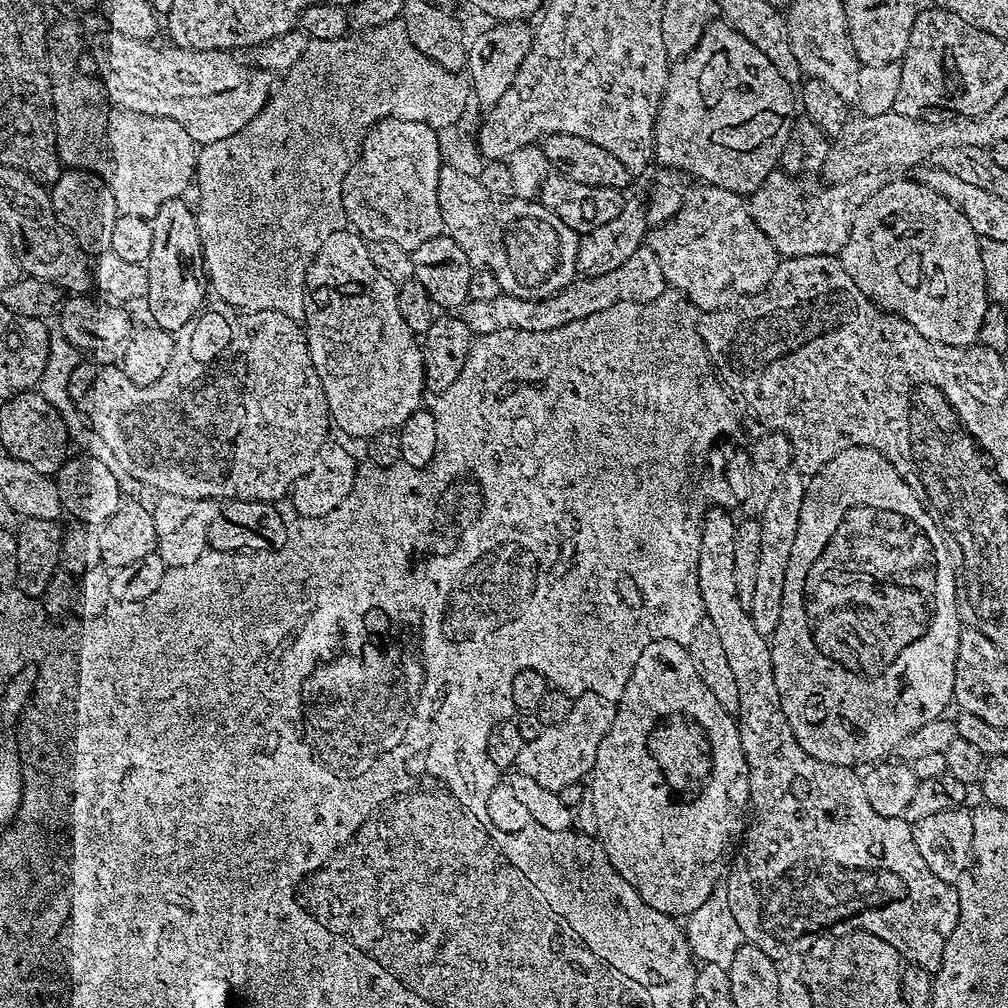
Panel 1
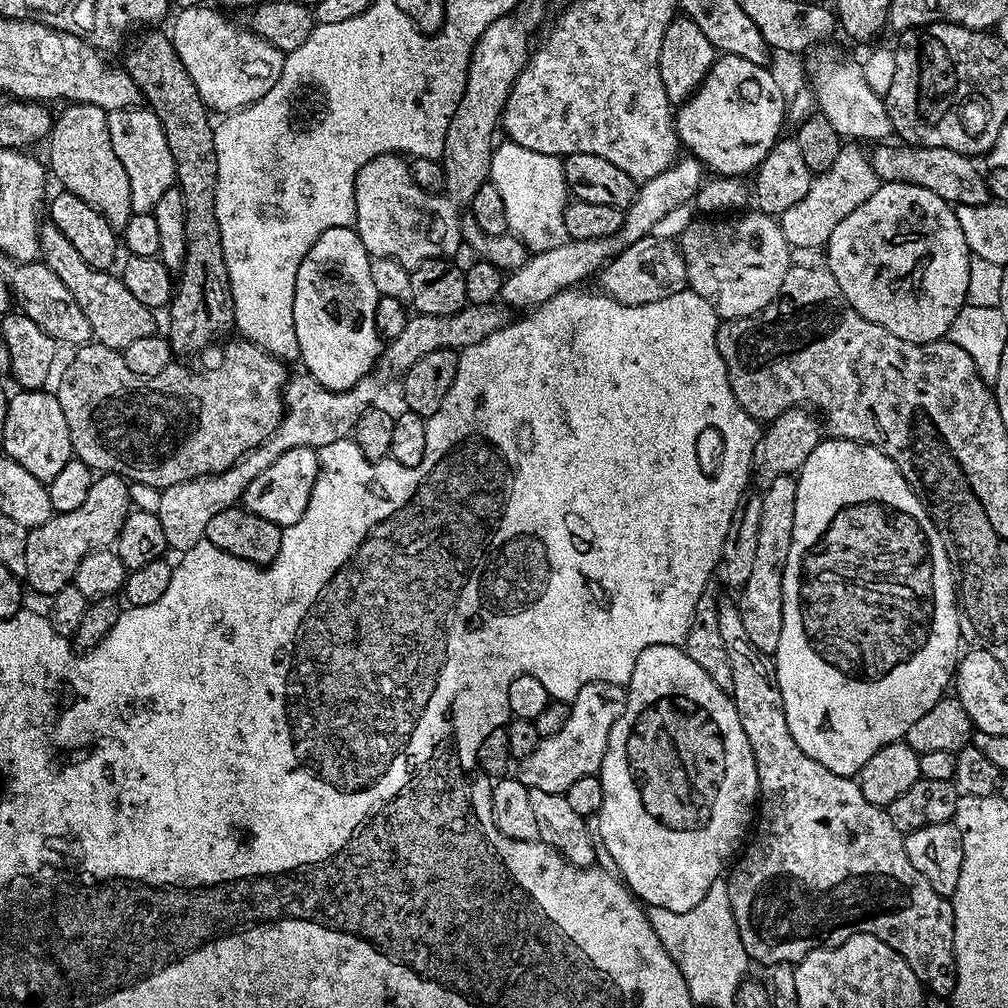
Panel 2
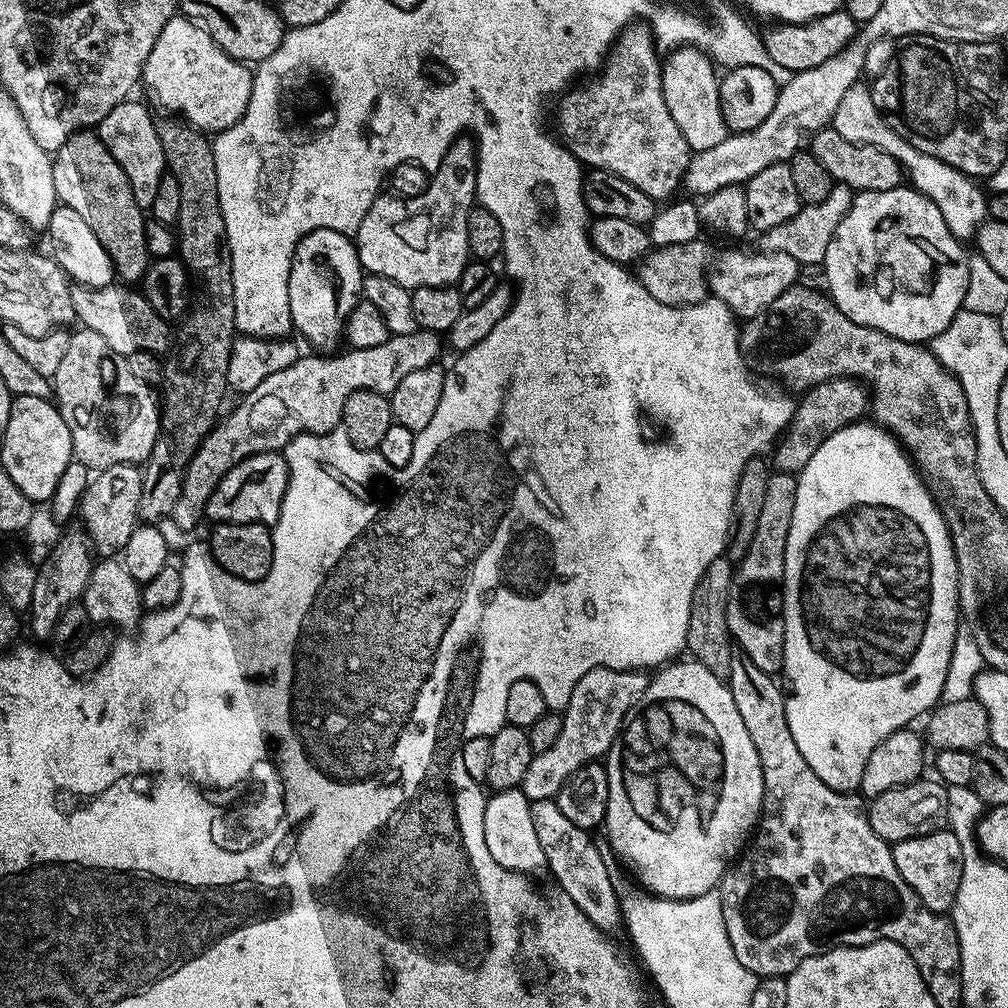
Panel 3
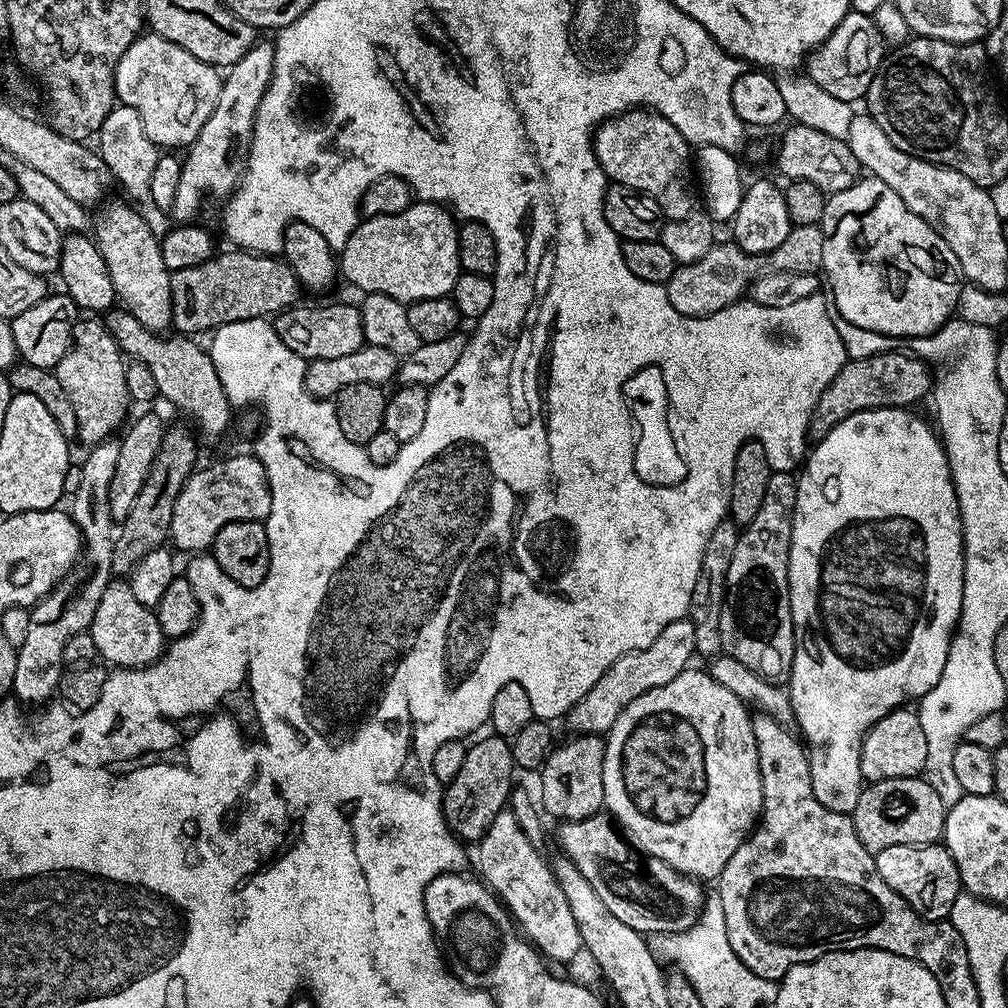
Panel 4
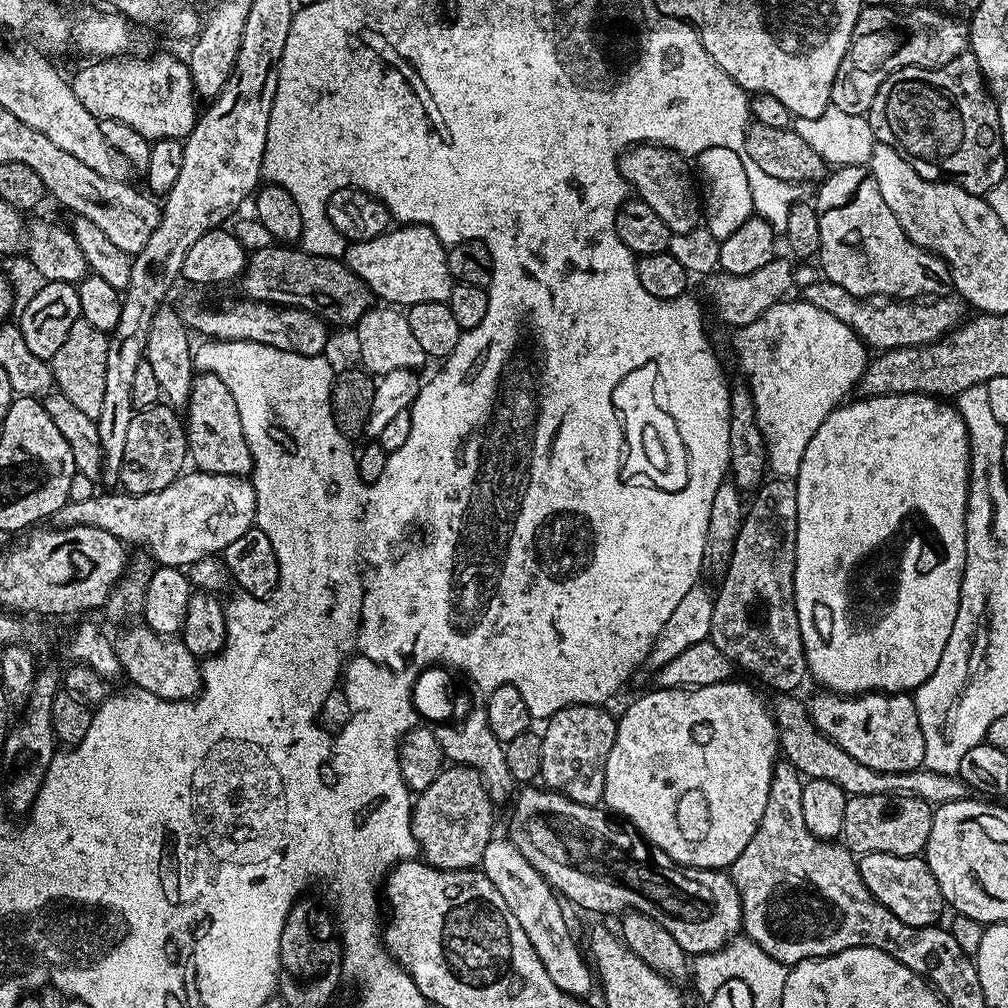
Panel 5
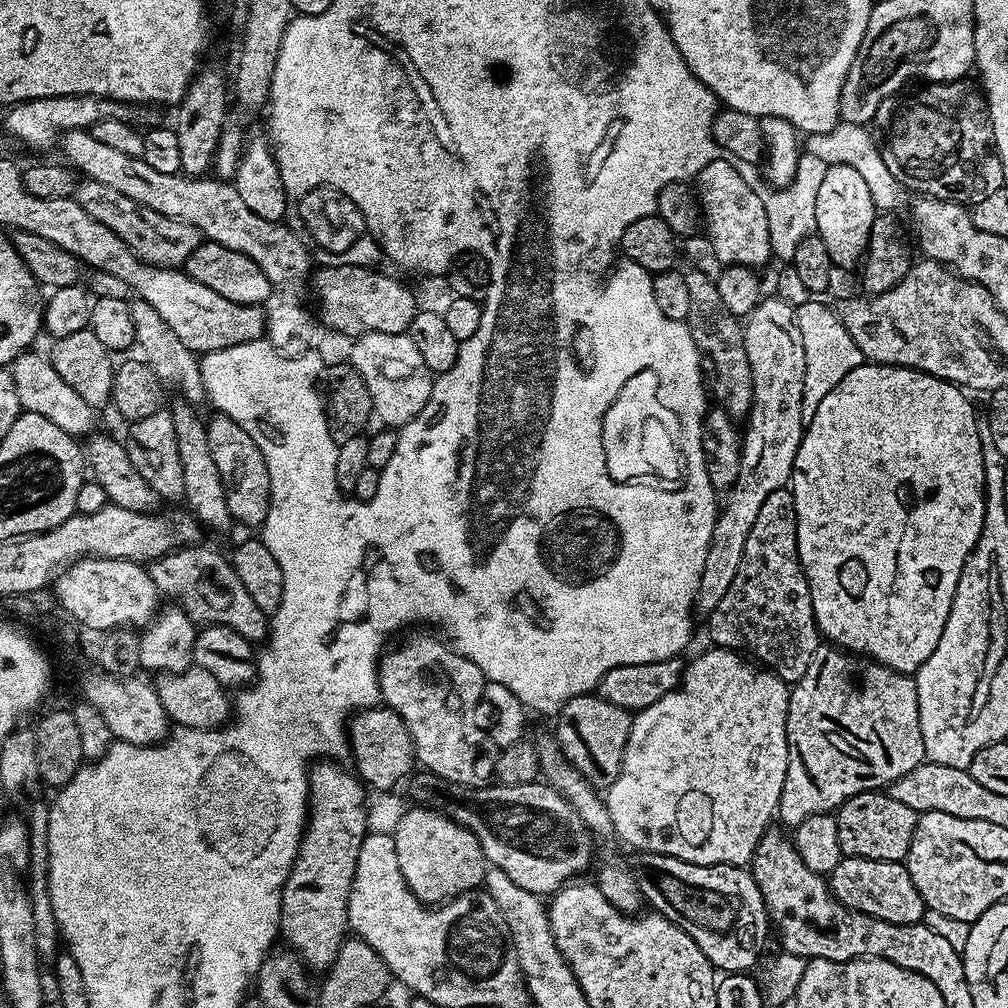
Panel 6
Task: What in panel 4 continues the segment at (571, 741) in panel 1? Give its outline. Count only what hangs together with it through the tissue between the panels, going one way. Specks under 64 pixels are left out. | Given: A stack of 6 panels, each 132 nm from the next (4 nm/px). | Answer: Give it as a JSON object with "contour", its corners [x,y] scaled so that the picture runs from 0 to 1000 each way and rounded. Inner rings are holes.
{"contour":[[[686,613],[670,615],[661,621],[661,625],[657,625],[657,629],[653,629],[653,633],[649,633],[649,637],[645,637],[645,641],[621,647],[617,653],[613,653],[613,657],[609,657],[609,661],[605,661],[601,669],[597,669],[597,673],[593,673],[593,677],[589,677],[589,681],[585,681],[579,691],[563,705],[562,717],[571,728],[602,728],[609,720],[613,708],[617,708],[617,704],[621,704],[629,692],[641,688],[647,683],[661,681],[661,677],[669,677],[669,673],[681,666],[686,660],[683,658],[687,651],[690,650],[688,617]]]}

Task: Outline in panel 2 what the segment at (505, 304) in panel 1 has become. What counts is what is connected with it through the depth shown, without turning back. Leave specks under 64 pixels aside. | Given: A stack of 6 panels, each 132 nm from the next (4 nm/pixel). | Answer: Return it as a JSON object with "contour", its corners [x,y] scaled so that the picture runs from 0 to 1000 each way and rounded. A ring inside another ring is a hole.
{"contour":[[[638,234],[603,259],[593,271],[594,278],[594,289],[598,293],[618,302],[633,304],[641,300],[653,300],[657,296],[665,296],[665,292],[680,289],[683,273],[672,239]],[[492,300],[464,302],[458,308],[445,313],[406,313],[403,327],[399,327],[399,331],[395,331],[395,335],[384,338],[379,349],[379,361],[382,361],[389,369],[401,371],[420,352],[429,351],[439,345],[459,347],[478,339],[482,334],[490,332],[505,320],[506,313],[504,313],[506,313],[505,307]]]}

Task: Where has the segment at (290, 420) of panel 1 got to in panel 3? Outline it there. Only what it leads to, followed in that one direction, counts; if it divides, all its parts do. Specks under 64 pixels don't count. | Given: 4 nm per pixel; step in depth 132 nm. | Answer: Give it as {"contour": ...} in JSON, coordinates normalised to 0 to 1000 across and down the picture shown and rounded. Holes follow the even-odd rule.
{"contour":[[[82,323],[69,332],[69,343],[58,362],[54,374],[54,400],[60,406],[65,423],[69,423],[71,450],[89,466],[98,466],[118,460],[142,461],[155,441],[155,430],[159,424],[160,398],[153,390],[152,382],[140,379],[129,371],[124,354],[118,353],[93,327]]]}

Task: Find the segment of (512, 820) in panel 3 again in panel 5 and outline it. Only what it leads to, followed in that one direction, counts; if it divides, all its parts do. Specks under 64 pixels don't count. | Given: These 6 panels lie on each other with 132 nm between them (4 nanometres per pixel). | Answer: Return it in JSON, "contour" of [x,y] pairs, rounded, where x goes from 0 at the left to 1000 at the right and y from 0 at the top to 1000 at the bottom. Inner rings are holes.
{"contour":[[[490,831],[482,839],[478,863],[482,867],[482,871],[486,871],[486,875],[490,875],[494,887],[498,887],[502,899],[506,899],[506,907],[510,907],[510,911],[514,911],[518,923],[522,923],[522,931],[526,931],[526,938],[530,938],[534,950],[538,950],[538,958],[542,958],[542,966],[546,966],[550,978],[554,978],[554,982],[566,988],[582,989],[582,984],[589,980],[588,961],[585,959],[576,938],[575,940],[571,938],[571,933],[567,930],[563,915],[560,914],[560,905],[556,902],[557,894],[554,892],[553,886],[549,885],[547,879],[540,874],[538,867],[534,867],[534,863],[530,863],[530,859],[526,859],[526,855],[522,855],[522,851],[518,851],[518,843],[514,843],[514,839],[510,839],[508,834],[503,831],[497,831],[497,833]]]}

